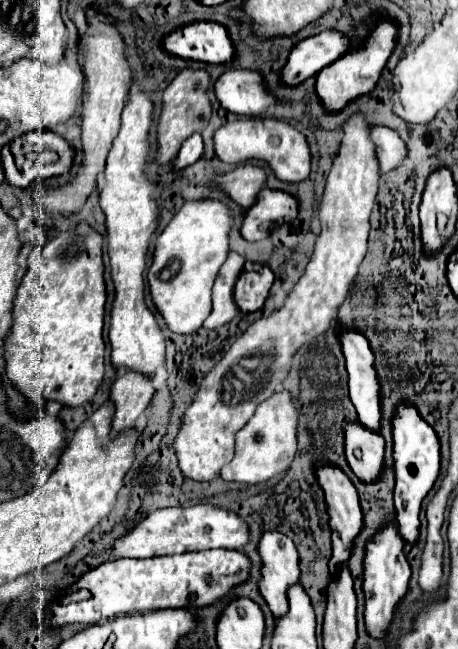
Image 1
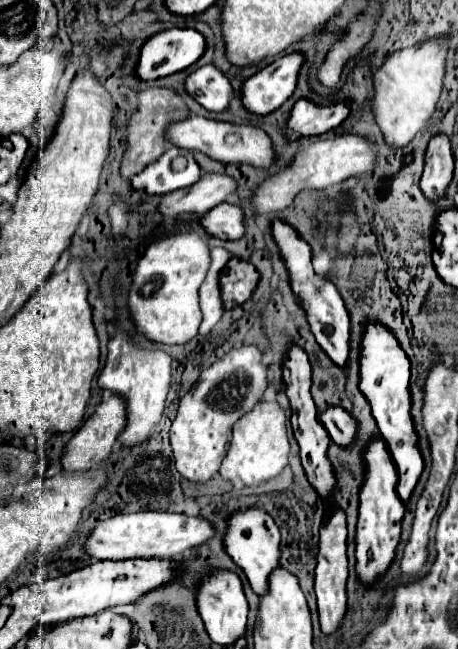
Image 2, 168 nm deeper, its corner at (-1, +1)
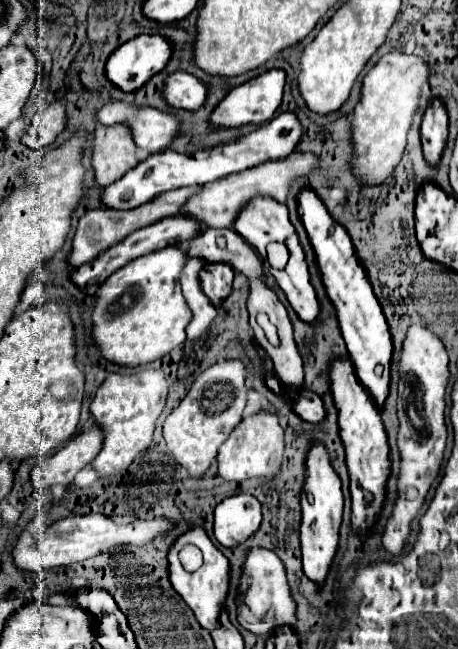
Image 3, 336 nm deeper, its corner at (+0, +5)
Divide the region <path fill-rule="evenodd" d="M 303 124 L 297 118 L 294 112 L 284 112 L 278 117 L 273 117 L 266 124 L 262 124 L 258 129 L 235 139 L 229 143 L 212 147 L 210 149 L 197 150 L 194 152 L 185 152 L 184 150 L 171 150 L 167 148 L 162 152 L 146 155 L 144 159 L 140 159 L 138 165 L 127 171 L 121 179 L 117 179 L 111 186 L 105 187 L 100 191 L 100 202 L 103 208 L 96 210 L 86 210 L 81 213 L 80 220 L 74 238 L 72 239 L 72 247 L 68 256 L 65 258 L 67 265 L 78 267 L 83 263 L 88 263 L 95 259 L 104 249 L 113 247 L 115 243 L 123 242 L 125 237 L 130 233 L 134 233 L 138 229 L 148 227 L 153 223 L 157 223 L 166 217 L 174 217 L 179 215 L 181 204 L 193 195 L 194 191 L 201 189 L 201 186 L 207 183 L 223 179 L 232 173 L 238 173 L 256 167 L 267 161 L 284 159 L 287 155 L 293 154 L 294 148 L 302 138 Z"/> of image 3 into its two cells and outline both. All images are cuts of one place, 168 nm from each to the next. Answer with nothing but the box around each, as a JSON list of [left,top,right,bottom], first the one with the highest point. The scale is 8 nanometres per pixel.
[[100,112,303,210],[65,186,201,267]]

